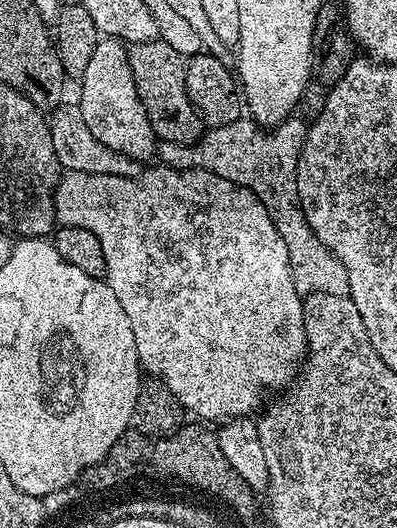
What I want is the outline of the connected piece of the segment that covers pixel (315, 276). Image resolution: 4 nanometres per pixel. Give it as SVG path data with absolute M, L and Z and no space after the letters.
M292 115L274 127L260 127L250 119L240 119L228 125L222 125L217 131L208 132L200 137L194 145L159 141L157 157L162 164L168 165L171 169L209 169L212 173L219 173L221 179L229 179L241 187L251 189L253 195L257 195L257 199L261 199L261 203L265 203L281 239L285 239L285 247L289 247L289 263L300 294L328 293L346 297L349 291L349 277L345 275L345 267L341 267L339 260L326 249L321 243L321 239L317 239L317 235L309 227L299 206L295 172L301 155L301 147L307 138L308 128L308 122L298 115Z

